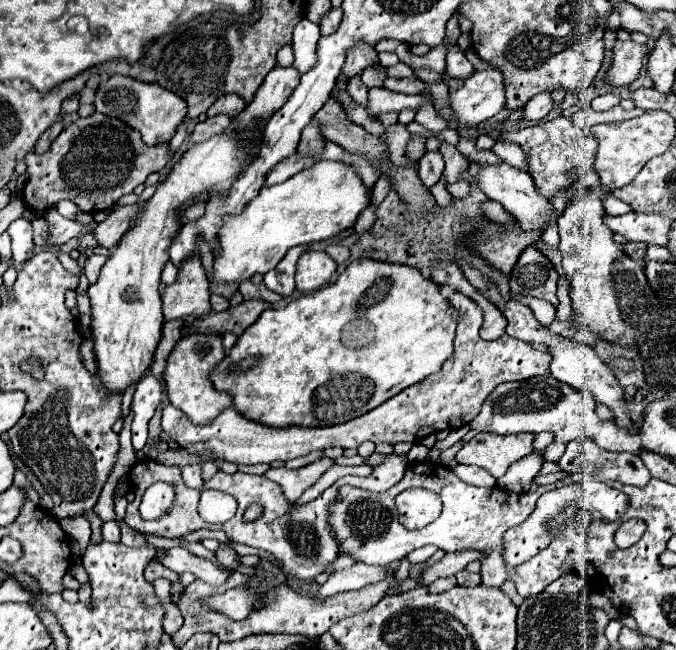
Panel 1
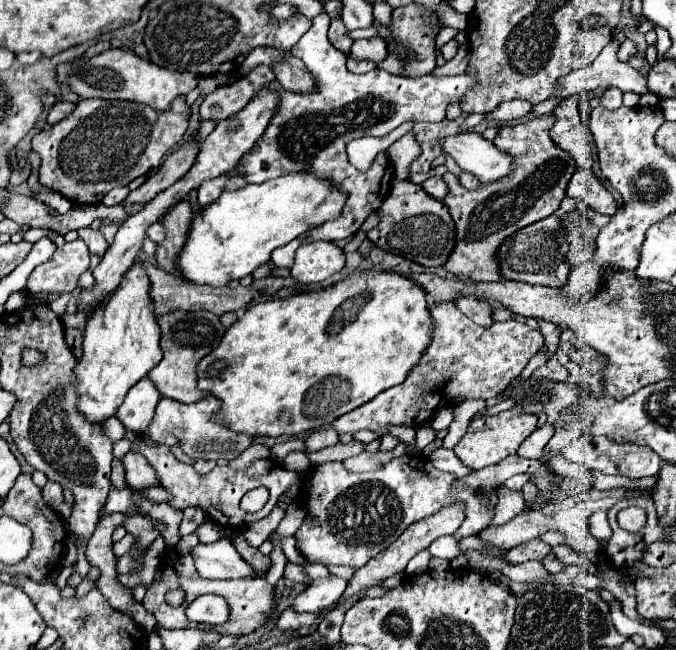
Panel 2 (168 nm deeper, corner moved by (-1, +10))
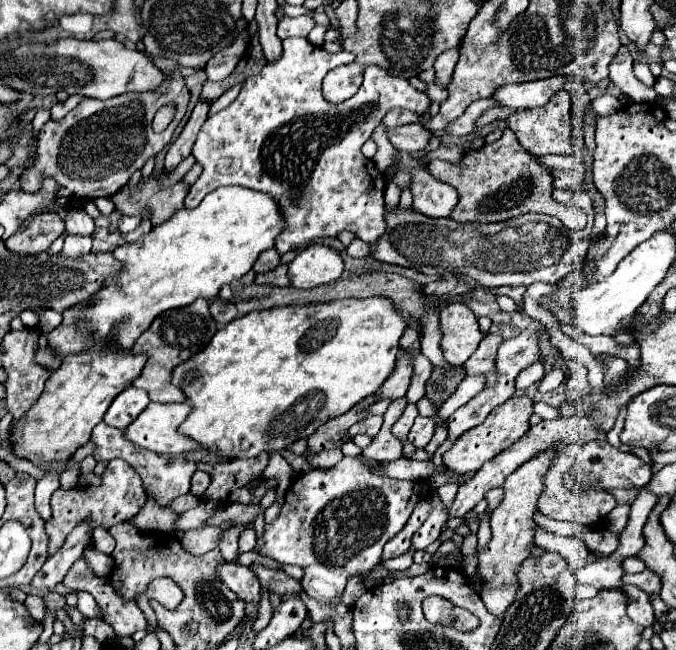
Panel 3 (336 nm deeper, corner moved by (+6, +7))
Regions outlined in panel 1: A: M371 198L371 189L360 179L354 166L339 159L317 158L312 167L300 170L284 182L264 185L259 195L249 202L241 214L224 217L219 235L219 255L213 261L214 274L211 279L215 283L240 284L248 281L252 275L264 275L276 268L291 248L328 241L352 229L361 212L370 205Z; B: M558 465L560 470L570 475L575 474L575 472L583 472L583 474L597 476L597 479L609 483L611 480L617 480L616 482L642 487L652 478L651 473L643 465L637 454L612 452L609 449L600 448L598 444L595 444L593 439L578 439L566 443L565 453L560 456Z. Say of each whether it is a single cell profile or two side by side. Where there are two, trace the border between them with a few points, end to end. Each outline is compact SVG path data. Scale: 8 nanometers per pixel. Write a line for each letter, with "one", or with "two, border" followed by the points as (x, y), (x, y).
A: one
B: one

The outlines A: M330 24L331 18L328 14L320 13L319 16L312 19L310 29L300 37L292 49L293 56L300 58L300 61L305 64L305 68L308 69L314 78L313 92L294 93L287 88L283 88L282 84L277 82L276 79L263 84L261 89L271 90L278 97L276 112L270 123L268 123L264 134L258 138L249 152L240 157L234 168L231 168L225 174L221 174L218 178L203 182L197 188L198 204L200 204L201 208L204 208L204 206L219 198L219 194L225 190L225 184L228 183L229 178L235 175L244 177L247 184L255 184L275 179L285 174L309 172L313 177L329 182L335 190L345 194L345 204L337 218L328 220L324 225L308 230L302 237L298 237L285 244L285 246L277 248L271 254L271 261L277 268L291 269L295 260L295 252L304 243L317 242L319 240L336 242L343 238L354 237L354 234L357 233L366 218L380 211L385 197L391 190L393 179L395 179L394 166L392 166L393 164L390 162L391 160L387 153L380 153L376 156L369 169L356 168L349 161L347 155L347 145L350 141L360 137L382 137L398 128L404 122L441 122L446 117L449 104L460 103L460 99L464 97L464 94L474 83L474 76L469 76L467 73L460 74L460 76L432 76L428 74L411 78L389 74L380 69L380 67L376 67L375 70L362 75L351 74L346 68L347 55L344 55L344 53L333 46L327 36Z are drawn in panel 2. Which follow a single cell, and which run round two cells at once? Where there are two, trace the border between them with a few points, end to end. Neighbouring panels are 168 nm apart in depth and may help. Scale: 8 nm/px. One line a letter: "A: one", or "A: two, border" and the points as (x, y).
A: one

